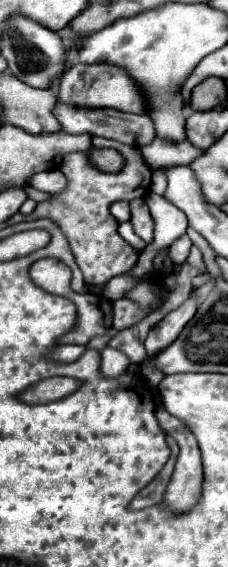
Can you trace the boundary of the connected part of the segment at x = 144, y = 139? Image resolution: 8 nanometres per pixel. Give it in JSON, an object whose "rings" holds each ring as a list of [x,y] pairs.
{"rings":[[[56,100],[52,114],[60,122],[60,128],[68,134],[104,136],[104,138],[112,138],[112,140],[118,140],[122,144],[136,146],[136,148],[142,148],[156,138],[154,122],[150,116],[132,116],[130,112],[118,112],[114,108],[76,108],[74,104],[64,104],[60,100]]]}

